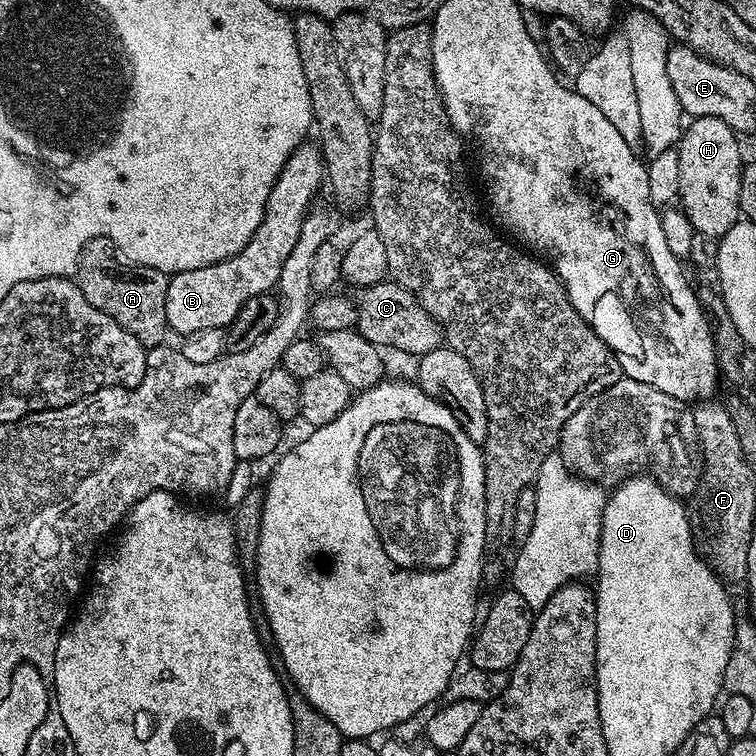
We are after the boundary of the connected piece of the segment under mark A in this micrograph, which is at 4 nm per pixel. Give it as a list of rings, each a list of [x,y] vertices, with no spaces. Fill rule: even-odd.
[[[85,250],[80,254],[80,262],[76,265],[74,277],[76,285],[82,290],[86,302],[102,314],[114,318],[122,330],[134,334],[145,349],[161,347],[165,343],[164,335],[170,329],[166,322],[166,290],[169,273],[159,272],[150,266],[142,266],[138,262],[130,262],[126,254],[115,250],[109,252],[91,252]]]

